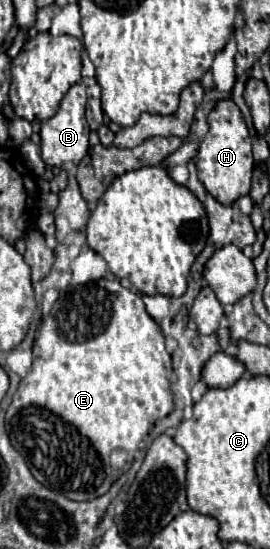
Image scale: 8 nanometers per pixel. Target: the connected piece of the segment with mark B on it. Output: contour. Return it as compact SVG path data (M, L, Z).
M77 83L65 93L65 97L59 105L59 111L41 125L39 135L41 135L41 155L43 155L45 165L71 171L87 155L87 151L89 151L89 125L85 121L85 105L87 105L85 85Z

